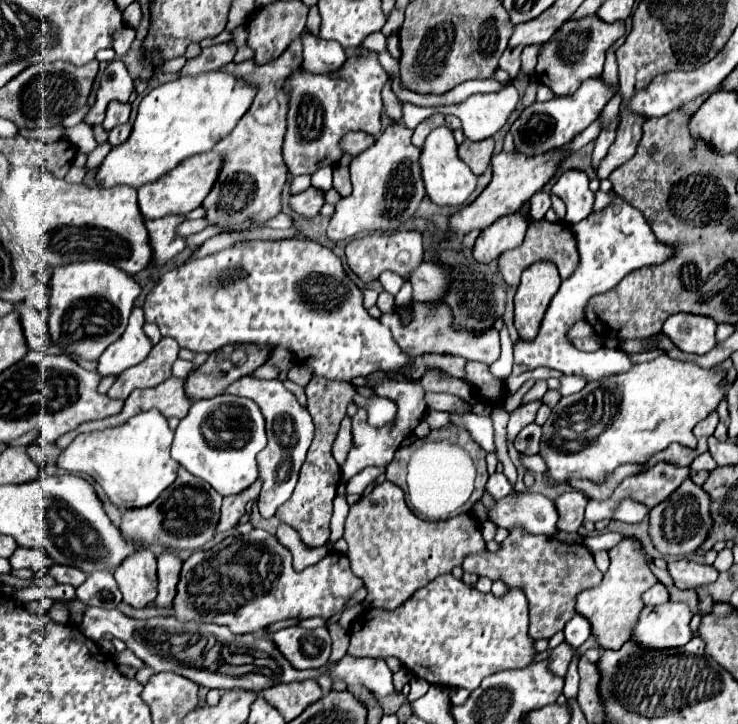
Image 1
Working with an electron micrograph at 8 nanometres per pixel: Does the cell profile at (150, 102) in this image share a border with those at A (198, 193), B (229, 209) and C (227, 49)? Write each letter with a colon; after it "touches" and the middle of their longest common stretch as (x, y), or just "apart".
A: touches (173, 168)
B: touches (247, 109)
C: touches (199, 74)

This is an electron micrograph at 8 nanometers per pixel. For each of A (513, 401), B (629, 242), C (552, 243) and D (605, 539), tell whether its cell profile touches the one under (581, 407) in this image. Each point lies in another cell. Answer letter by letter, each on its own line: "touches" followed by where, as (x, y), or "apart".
A: apart
B: touches (612, 374)
C: apart
D: apart

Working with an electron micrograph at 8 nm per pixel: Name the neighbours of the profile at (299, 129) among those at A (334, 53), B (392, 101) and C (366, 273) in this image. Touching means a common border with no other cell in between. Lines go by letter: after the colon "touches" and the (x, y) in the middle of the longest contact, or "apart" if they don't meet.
A: touches (324, 71)
B: touches (382, 98)
C: apart

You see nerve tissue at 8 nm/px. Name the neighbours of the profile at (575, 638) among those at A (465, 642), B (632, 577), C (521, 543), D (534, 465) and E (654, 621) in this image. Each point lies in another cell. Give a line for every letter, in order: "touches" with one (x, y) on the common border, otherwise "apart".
A: apart
B: touches (587, 620)
C: touches (568, 620)
D: apart
E: apart

